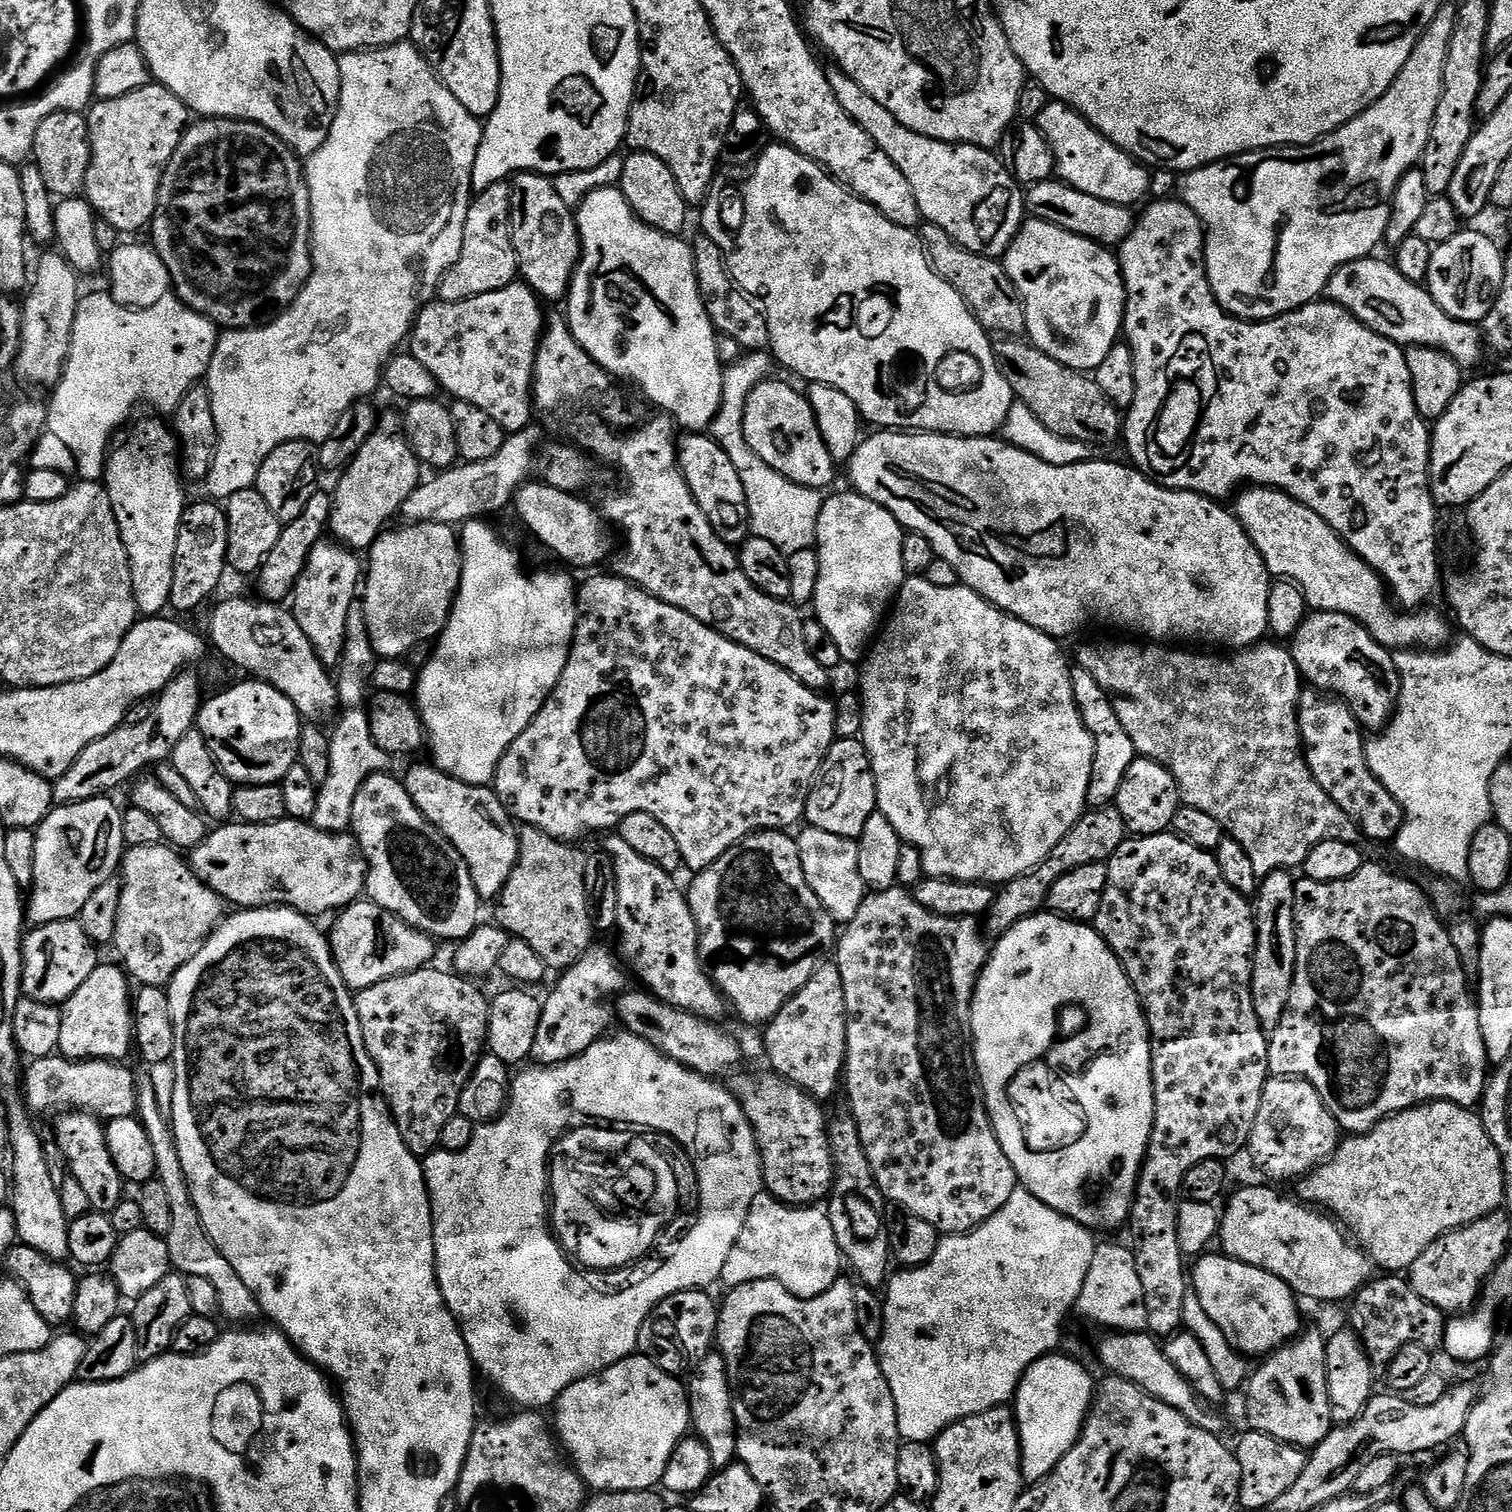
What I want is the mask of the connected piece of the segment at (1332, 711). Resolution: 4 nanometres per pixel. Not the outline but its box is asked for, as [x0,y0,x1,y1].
[1296,686,1404,841]

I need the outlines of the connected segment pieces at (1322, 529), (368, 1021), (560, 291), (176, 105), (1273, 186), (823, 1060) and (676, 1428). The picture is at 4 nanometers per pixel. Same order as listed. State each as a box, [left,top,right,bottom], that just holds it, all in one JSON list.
[[1234,486,1449,650],[354,966,489,1158],[511,172,580,301],[83,82,190,234],[1178,2,1458,322],[763,962,848,1102],[554,1354,689,1492]]

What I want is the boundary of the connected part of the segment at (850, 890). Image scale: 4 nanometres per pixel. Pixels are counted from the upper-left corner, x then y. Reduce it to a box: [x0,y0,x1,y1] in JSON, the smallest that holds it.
[796,827,866,925]

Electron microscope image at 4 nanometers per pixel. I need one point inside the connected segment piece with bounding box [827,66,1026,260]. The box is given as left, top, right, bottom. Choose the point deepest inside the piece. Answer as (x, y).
(961, 188)

